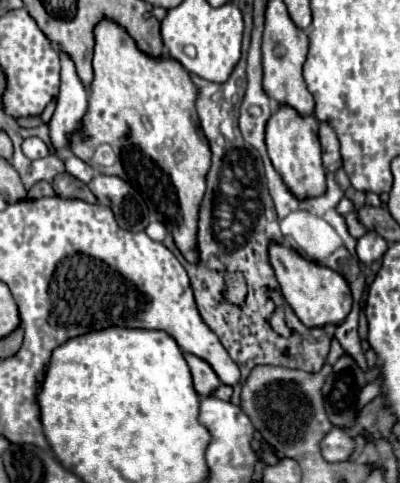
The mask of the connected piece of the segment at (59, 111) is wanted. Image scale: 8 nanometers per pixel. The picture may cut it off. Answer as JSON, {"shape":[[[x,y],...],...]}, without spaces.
{"shape":[[[58,52],[60,54],[60,87],[58,102],[56,102],[56,112],[50,120],[50,138],[56,148],[56,154],[66,148],[68,138],[72,130],[80,126],[80,120],[88,108],[88,96],[82,80],[76,74],[76,66],[70,58],[68,52]]]}

